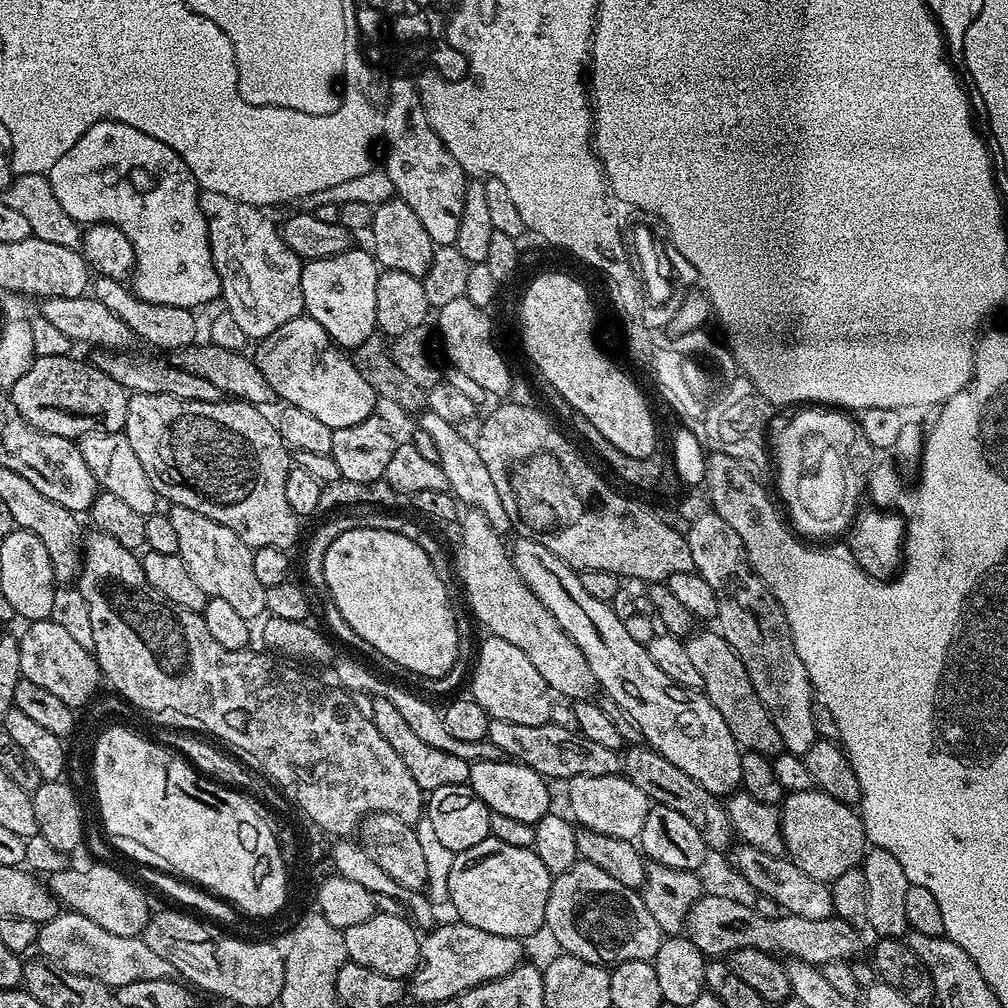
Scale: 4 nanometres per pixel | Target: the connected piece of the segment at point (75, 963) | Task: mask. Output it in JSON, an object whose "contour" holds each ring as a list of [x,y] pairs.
{"contour":[[[71,910],[57,913],[54,919],[39,927],[36,948],[45,959],[51,960],[65,971],[93,977],[113,989],[143,979],[177,977],[174,966],[150,950],[143,937],[118,936],[105,930],[103,924]]]}

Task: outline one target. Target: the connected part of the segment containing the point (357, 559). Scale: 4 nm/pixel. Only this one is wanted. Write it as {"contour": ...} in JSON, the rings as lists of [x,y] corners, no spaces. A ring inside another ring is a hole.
{"contour":[[[346,530],[324,549],[322,580],[332,595],[336,612],[348,623],[348,628],[356,632],[360,640],[365,640],[372,648],[377,648],[386,659],[416,676],[428,676],[429,681],[438,679],[450,670],[453,659],[458,654],[460,635],[454,630],[454,615],[444,608],[446,586],[442,578],[434,574],[426,554],[405,536],[394,536],[386,530]]]}

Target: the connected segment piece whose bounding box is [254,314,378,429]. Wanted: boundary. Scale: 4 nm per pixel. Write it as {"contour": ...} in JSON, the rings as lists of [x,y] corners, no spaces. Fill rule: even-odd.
{"contour":[[[307,314],[296,316],[286,326],[278,326],[274,334],[259,341],[254,359],[262,378],[270,382],[273,393],[284,399],[285,405],[306,410],[332,429],[354,426],[377,411],[376,391],[358,374],[351,355],[341,350]]]}

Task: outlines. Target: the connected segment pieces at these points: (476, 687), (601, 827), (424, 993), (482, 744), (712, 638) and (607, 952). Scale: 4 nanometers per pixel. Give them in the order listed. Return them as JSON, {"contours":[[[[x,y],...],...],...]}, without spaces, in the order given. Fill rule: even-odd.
{"contours":[[[[491,634],[485,637],[478,644],[474,667],[470,672],[471,699],[476,700],[478,706],[482,706],[482,710],[486,710],[494,720],[505,720],[518,726],[542,726],[549,723],[554,696],[542,674],[534,670],[530,658],[526,658],[518,646],[510,646],[510,642]]],[[[573,776],[567,781],[568,808],[571,819],[581,828],[598,830],[598,834],[608,834],[610,838],[635,841],[646,822],[650,801],[627,776]]],[[[453,920],[427,931],[420,941],[420,965],[413,972],[409,993],[416,1001],[434,1006],[440,1001],[464,993],[466,989],[504,977],[523,959],[524,944],[506,935],[491,934],[477,927]]],[[[337,659],[334,664],[336,668],[335,683],[343,688],[349,694],[357,694],[356,692],[369,692],[369,697],[389,700],[394,702],[394,706],[398,706],[398,714],[402,714],[402,718],[406,718],[406,723],[410,726],[410,730],[414,730],[417,738],[422,738],[422,742],[436,747],[438,750],[446,750],[446,754],[454,754],[458,758],[469,762],[478,760],[499,760],[502,753],[498,750],[498,746],[494,746],[489,740],[479,740],[478,742],[462,742],[459,738],[454,738],[454,734],[450,734],[450,730],[446,730],[446,722],[439,707],[435,708],[428,700],[423,700],[420,696],[415,696],[412,692],[407,692],[404,688],[395,688],[392,684],[387,684],[384,680],[379,680],[370,669],[364,664],[359,664],[356,660],[340,660]]],[[[693,631],[684,640],[686,654],[702,677],[702,691],[708,700],[722,714],[726,726],[730,726],[730,734],[734,734],[737,744],[744,752],[757,752],[769,758],[775,758],[784,751],[782,734],[778,734],[778,726],[770,718],[766,706],[758,698],[754,686],[750,682],[750,674],[746,674],[746,666],[742,666],[742,658],[726,642],[719,631]]],[[[577,862],[574,866],[570,866],[570,870],[553,879],[550,898],[546,902],[544,922],[546,932],[564,947],[561,949],[567,955],[605,966],[635,960],[653,961],[658,954],[658,946],[662,939],[658,922],[654,922],[650,910],[646,910],[643,895],[637,889],[622,886],[622,882],[610,878],[606,870],[598,870],[598,866],[587,862]]]]}

